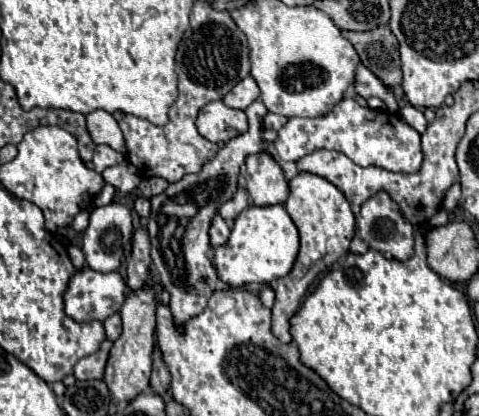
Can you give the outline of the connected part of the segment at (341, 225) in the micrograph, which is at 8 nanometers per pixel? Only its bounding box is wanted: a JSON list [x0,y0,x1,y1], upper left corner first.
[272,172,354,342]

